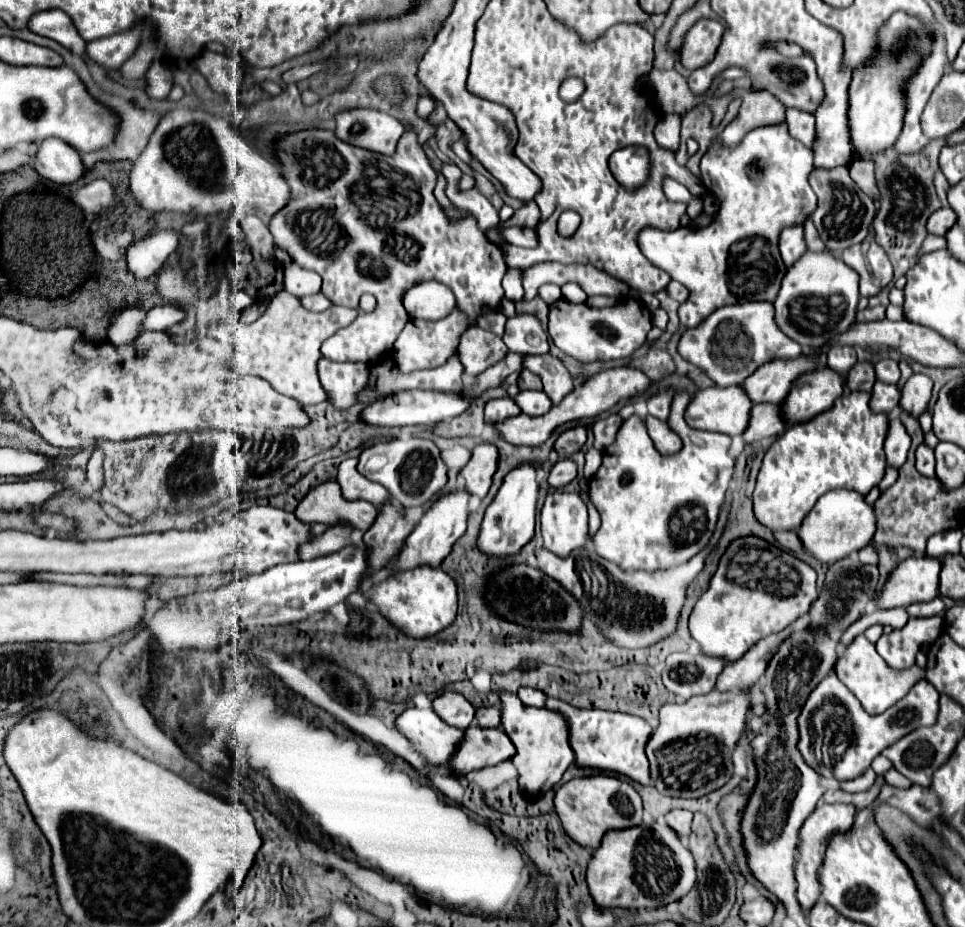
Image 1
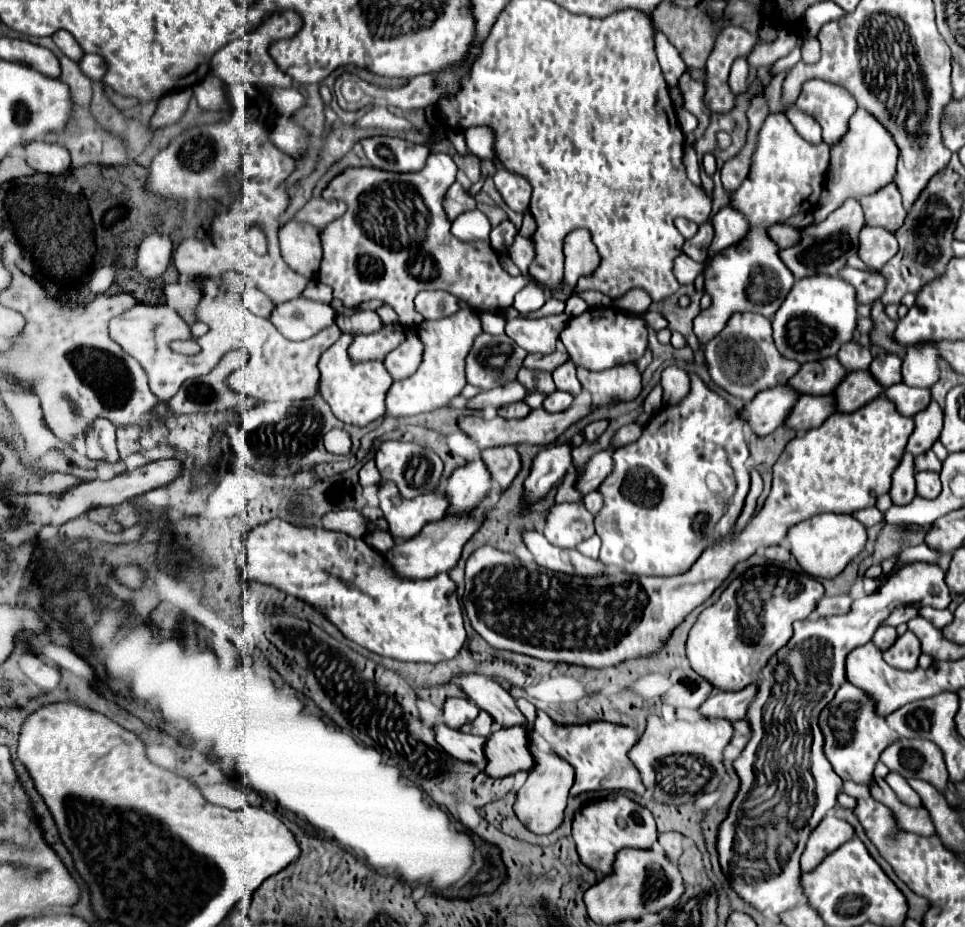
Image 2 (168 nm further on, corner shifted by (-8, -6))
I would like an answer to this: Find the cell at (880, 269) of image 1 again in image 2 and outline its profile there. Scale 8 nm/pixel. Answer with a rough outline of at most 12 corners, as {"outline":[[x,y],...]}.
{"outline":[[842,268],[860,304],[872,304],[886,292],[882,272]]}

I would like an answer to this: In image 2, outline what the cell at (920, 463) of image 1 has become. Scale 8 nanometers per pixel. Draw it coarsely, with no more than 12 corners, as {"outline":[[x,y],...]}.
{"outline":[[936,472],[916,474],[916,494],[934,498],[940,492]]}

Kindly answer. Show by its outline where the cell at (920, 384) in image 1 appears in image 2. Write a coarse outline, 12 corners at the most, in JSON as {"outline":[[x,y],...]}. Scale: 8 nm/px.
{"outline":[[936,400],[918,412],[906,450],[914,456],[932,448],[942,430]]}

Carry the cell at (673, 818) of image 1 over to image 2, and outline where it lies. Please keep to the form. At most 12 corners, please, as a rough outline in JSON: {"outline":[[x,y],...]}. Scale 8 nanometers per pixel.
{"outline":[[664,832],[660,846],[674,856],[682,856],[684,836],[680,832]]}

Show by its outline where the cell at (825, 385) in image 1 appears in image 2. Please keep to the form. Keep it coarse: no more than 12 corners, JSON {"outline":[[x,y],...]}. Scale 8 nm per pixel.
{"outline":[[848,372],[836,386],[838,412],[854,412],[878,396],[870,372]]}

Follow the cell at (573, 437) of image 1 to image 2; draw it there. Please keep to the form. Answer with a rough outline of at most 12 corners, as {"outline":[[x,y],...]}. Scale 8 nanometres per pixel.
{"outline":[[608,420],[588,424],[584,428],[586,442],[598,440]]}

